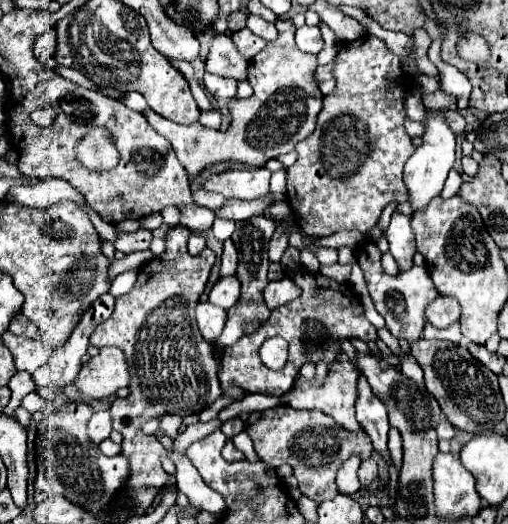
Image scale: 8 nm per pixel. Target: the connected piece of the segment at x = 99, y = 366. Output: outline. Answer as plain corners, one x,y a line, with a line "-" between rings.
101,347
99,355
81,367
75,385
87,399
103,399
113,395
119,387
127,387
129,373
123,351
117,347

